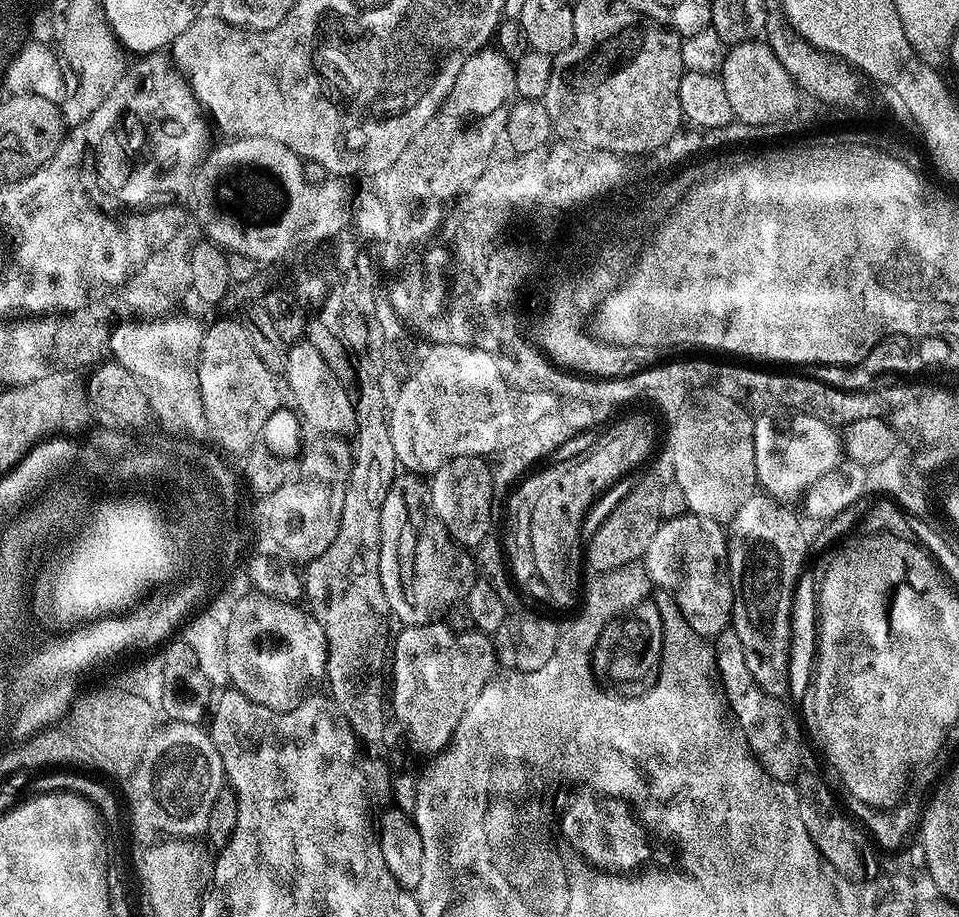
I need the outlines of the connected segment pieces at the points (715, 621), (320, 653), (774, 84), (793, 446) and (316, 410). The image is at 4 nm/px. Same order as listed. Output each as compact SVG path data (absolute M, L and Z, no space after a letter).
M691 514L664 520L654 533L650 546L646 546L642 567L647 572L649 581L659 591L671 594L678 610L682 610L682 618L686 618L686 622L690 622L690 630L694 630L694 634L714 638L730 627L734 590L732 589L732 579L728 573L728 537L721 521Z
M253 591L252 596L244 596L231 609L232 617L226 630L226 666L231 687L236 688L246 698L258 706L285 712L294 710L310 695L316 683L325 679L328 670L328 643L322 626L311 611L296 604L287 604Z
M759 39L731 45L724 54L724 67L718 73L730 97L730 110L744 124L776 124L796 108L798 87L778 62L774 51Z
M773 410L755 417L754 466L756 483L767 495L781 502L793 502L807 488L815 489L821 472L835 464L836 436L826 427L826 422L803 410Z
M301 338L289 343L288 357L282 375L286 381L291 381L300 407L311 417L307 422L309 429L317 428L316 432L320 434L351 433L356 427L356 406L350 392L348 396L347 390L340 385L328 363L329 357L323 356L307 338Z

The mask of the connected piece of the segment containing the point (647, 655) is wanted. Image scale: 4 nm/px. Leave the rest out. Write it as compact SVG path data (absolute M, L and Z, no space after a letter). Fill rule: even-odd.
M654 602L637 604L623 618L605 624L596 649L592 651L592 667L617 689L628 690L631 684L637 684L637 689L654 690L656 684L660 684L660 676L664 676L664 647L667 644L668 628L662 626L658 606Z

